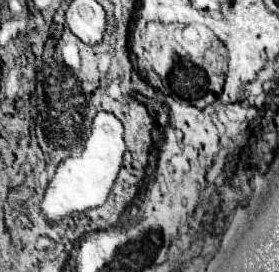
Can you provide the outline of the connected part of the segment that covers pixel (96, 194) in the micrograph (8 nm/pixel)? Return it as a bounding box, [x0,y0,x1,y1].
[39,113,125,225]

